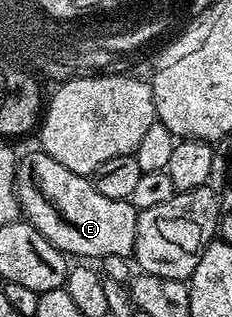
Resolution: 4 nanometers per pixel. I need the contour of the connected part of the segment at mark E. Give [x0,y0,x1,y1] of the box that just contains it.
[16,148,138,260]

